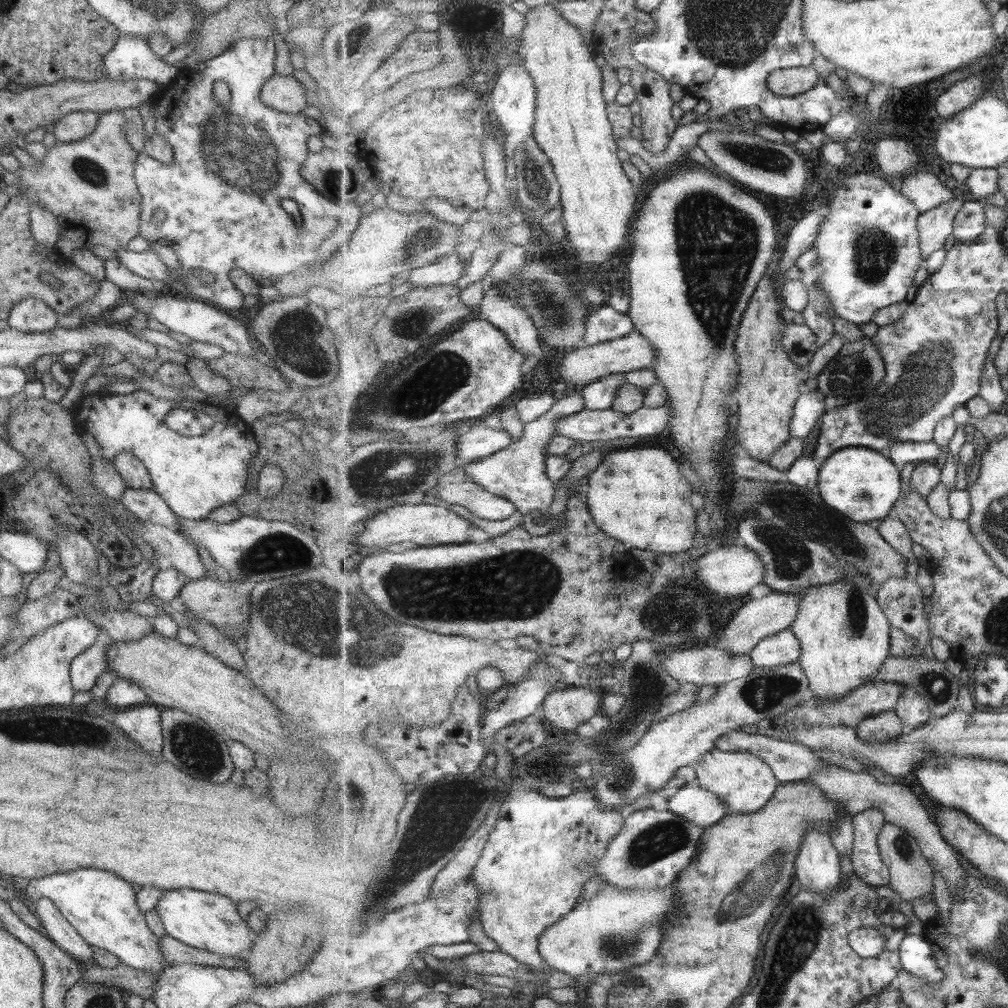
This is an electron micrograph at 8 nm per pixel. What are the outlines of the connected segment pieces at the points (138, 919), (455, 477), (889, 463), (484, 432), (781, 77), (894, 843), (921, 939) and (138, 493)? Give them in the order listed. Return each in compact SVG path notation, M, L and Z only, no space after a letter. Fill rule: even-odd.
M80 868L74 872L56 872L52 876L29 879L26 899L35 904L40 897L48 897L78 934L91 944L108 950L120 962L138 970L162 971L166 966L160 950L159 938L150 931L142 909L136 903L137 887L114 872L98 868Z
M459 470L442 476L440 484L431 493L444 500L446 505L465 506L473 514L489 521L506 520L519 511L514 502L480 486L476 478L460 474Z
M848 447L835 452L821 465L819 487L829 506L858 522L872 522L890 516L902 496L899 465L884 453L866 447Z
M486 420L476 421L458 440L458 466L491 457L514 443L508 430L490 427Z
M814 65L778 69L771 74L768 86L779 95L798 96L816 88L821 79Z
M886 822L884 828L880 830L879 846L884 862L892 870L891 888L900 893L903 900L909 900L912 904L918 898L936 900L936 872L920 847L919 841L908 832L908 829Z
M925 934L908 935L901 950L904 969L914 976L920 976L926 982L942 982L946 979L946 971L938 965L936 951Z
M128 487L120 502L140 521L160 524L174 531L181 530L180 518L153 488L144 490Z

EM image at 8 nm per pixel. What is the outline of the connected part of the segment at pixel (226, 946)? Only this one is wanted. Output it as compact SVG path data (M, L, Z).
M187 888L166 889L155 909L162 917L167 934L188 946L212 954L245 958L254 944L255 934L248 927L247 920L238 913L238 904L220 893Z

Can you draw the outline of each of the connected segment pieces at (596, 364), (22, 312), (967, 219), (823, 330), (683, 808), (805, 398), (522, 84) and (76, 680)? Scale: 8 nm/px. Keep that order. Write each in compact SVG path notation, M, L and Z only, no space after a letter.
M636 328L624 338L587 346L581 345L568 353L560 362L561 381L572 385L590 386L609 375L628 374L638 370L656 369L656 347L654 343Z
M26 298L12 308L7 320L10 327L20 331L44 332L56 328L59 318L44 300Z
M968 201L960 214L956 216L955 238L957 243L976 243L986 233L988 222L987 207L982 206L982 201Z
M815 284L810 285L811 302L803 313L805 323L818 334L818 346L823 347L836 337L836 310L831 299Z
M699 780L684 786L670 800L670 810L707 829L728 816L728 805L720 795L703 788Z
M818 388L815 391L804 391L798 401L794 420L792 420L792 436L806 438L818 426L818 422L829 411L826 393Z
M524 64L522 66L510 66L501 71L500 78L494 91L488 96L490 112L498 116L498 121L504 128L506 138L503 143L506 146L508 156L514 157L516 152L522 148L524 142L535 134L536 114L538 108L539 92L536 86L535 77Z
M104 629L94 641L94 644L82 654L74 657L70 666L70 681L74 691L91 690L98 676L106 671L106 652L113 640Z

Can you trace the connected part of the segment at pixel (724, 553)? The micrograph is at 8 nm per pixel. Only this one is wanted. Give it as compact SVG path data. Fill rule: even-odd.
M719 545L712 547L704 556L701 556L692 564L694 571L698 572L698 578L702 580L702 584L710 589L712 593L720 596L744 596L758 584L764 583L766 580L766 563L760 557L760 553L748 545Z

